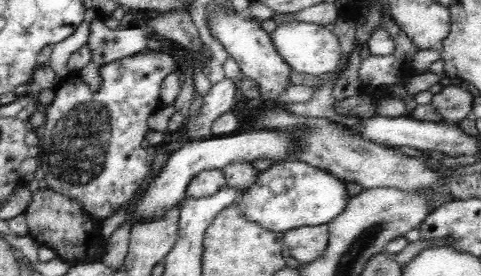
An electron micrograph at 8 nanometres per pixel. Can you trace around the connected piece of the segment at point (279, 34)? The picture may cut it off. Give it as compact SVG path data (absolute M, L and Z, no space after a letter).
M283 22L270 33L269 39L272 41L277 55L285 65L288 65L289 69L296 73L313 76L324 75L326 72L332 73L332 71L338 70L344 56L339 37L331 30L331 27L317 23Z

